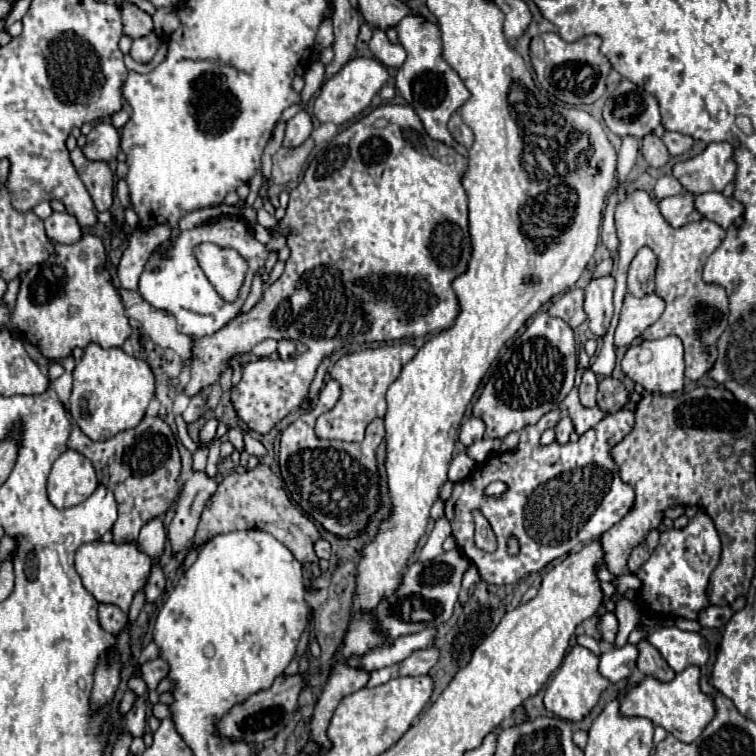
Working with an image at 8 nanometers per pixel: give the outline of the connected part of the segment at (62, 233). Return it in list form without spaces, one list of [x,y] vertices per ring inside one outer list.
[[[52,213],[48,219],[44,219],[44,227],[46,235],[54,243],[74,243],[82,237],[80,225],[68,213]]]

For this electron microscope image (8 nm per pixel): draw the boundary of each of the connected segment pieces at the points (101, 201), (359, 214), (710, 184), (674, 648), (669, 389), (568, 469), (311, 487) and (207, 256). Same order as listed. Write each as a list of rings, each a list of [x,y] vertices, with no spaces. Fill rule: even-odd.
[[[80,147],[70,152],[70,158],[82,183],[86,185],[98,211],[108,211],[114,199],[114,173],[104,161],[88,161]]]
[[[380,105],[378,109],[374,109],[370,115],[362,117],[360,121],[352,123],[348,129],[344,129],[342,133],[338,133],[328,145],[326,149],[318,151],[316,157],[310,161],[302,181],[298,183],[296,189],[290,191],[290,203],[288,203],[288,209],[286,209],[286,217],[280,221],[280,227],[278,231],[286,233],[286,229],[294,229],[298,231],[296,235],[288,235],[286,233],[286,239],[288,239],[288,247],[290,247],[290,259],[286,261],[286,269],[282,273],[282,277],[268,285],[268,289],[264,291],[264,297],[262,301],[258,301],[254,305],[254,309],[250,313],[240,313],[236,319],[232,319],[226,327],[222,327],[216,335],[210,335],[210,337],[202,337],[202,339],[194,339],[194,359],[192,359],[192,379],[190,383],[184,387],[184,393],[188,397],[200,393],[200,389],[208,387],[210,383],[218,381],[222,369],[226,369],[228,365],[228,359],[232,355],[238,355],[238,353],[244,353],[244,351],[250,351],[256,343],[272,337],[272,339],[282,339],[282,337],[288,337],[292,341],[300,341],[302,345],[306,345],[306,353],[302,355],[296,355],[288,361],[282,361],[282,359],[272,359],[272,357],[262,357],[262,359],[254,359],[254,361],[248,361],[242,365],[242,379],[240,383],[236,383],[232,387],[232,405],[238,413],[238,417],[242,421],[248,423],[248,427],[256,433],[268,433],[276,423],[280,423],[288,413],[296,411],[296,409],[308,409],[312,403],[308,401],[308,389],[310,389],[310,383],[316,375],[316,369],[320,365],[320,361],[324,359],[326,353],[332,353],[334,349],[342,347],[342,345],[354,345],[354,343],[372,343],[372,341],[394,341],[394,339],[402,339],[402,337],[424,337],[428,333],[436,333],[436,331],[444,331],[446,327],[450,327],[450,323],[454,323],[454,319],[458,317],[458,299],[454,295],[454,289],[452,289],[452,281],[462,275],[462,271],[466,271],[468,267],[468,261],[470,261],[470,231],[468,231],[468,199],[466,199],[466,191],[462,187],[462,179],[464,179],[464,173],[466,173],[466,167],[468,167],[468,159],[458,155],[452,147],[446,147],[444,143],[440,141],[434,141],[430,139],[430,135],[424,131],[424,125],[420,121],[420,117],[406,105]],[[378,119],[388,119],[390,125],[384,127],[384,129],[378,129],[376,127],[376,121]]]
[[[710,143],[704,153],[674,167],[674,177],[692,193],[722,191],[736,175],[734,147],[730,143]]]
[[[662,627],[648,637],[662,659],[680,673],[688,665],[704,665],[708,661],[708,643],[700,633],[680,631],[678,627]]]
[[[668,335],[656,341],[644,341],[636,347],[630,347],[622,359],[622,371],[638,385],[642,385],[650,393],[672,395],[682,391],[684,387],[684,347],[676,335]],[[640,353],[648,353],[648,361],[640,361]]]
[[[560,409],[550,411],[552,415],[544,415],[536,425],[524,427],[520,431],[520,445],[514,451],[502,451],[486,459],[484,463],[478,465],[474,475],[466,481],[454,483],[450,499],[444,503],[444,513],[446,519],[450,521],[452,527],[452,537],[456,539],[458,549],[478,567],[480,579],[486,583],[494,585],[504,585],[504,583],[516,583],[528,573],[544,569],[550,561],[570,553],[584,541],[592,541],[600,537],[604,531],[608,531],[614,523],[624,519],[634,505],[634,487],[624,483],[618,475],[618,465],[614,459],[610,459],[610,451],[616,443],[620,443],[632,429],[634,429],[634,411],[616,411],[608,417],[604,417],[598,425],[590,427],[582,437],[580,443],[568,443],[568,445],[540,445],[540,435],[546,429],[552,429],[558,425],[558,419],[562,417]],[[502,481],[508,485],[508,491],[502,497],[488,497],[484,491],[490,483]],[[478,509],[492,525],[496,539],[498,539],[498,549],[496,553],[486,553],[474,545],[474,519],[472,511]],[[516,537],[520,551],[516,555],[508,553],[508,539]]]
[[[330,379],[322,389],[318,403],[310,413],[300,415],[282,431],[280,439],[280,471],[282,479],[292,495],[292,499],[316,521],[324,525],[326,531],[338,537],[354,537],[364,527],[368,517],[378,507],[378,471],[374,443],[380,445],[384,439],[384,421],[374,419],[366,437],[360,443],[344,441],[322,441],[314,435],[316,419],[330,411],[340,399],[341,390],[334,379]]]
[[[200,245],[196,247],[196,259],[214,285],[214,289],[226,301],[238,299],[238,291],[246,279],[248,263],[236,255],[232,249],[220,249],[216,245]]]

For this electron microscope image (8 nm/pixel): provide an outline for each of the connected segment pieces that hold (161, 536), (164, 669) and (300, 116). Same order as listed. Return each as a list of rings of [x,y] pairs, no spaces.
[[[156,517],[142,527],[140,537],[138,537],[138,547],[144,553],[148,553],[152,557],[152,561],[156,561],[162,555],[164,543],[166,543],[166,531],[162,525],[162,517]]]
[[[158,657],[158,659],[154,659],[154,661],[148,661],[148,663],[144,663],[142,667],[140,667],[142,672],[142,678],[145,681],[149,690],[155,690],[162,679],[168,675],[168,671],[170,671],[170,665],[162,659],[162,657]]]
[[[302,109],[296,113],[288,123],[286,123],[286,135],[284,135],[284,147],[298,147],[302,145],[312,131],[312,119],[310,115]]]

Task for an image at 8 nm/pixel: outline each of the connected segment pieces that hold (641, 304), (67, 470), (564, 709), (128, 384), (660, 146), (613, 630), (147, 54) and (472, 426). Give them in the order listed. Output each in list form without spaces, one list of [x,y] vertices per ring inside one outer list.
[[[656,293],[644,295],[644,297],[634,297],[626,295],[622,313],[620,313],[620,323],[616,327],[616,345],[630,345],[636,337],[640,337],[664,311],[662,297]]]
[[[64,451],[48,477],[48,497],[54,507],[66,509],[82,503],[98,487],[92,463],[78,451]]]
[[[580,645],[572,647],[570,653],[564,657],[562,665],[558,667],[556,675],[552,677],[552,681],[546,687],[546,695],[544,695],[546,709],[566,721],[580,721],[582,717],[586,717],[590,713],[590,709],[596,705],[600,693],[610,685],[610,681],[606,677],[602,677],[598,671],[598,659],[600,657],[594,655],[586,647],[580,647]]]
[[[88,345],[82,361],[74,369],[74,387],[70,395],[70,415],[78,427],[94,441],[104,441],[120,431],[136,427],[154,397],[154,373],[142,359],[126,355],[120,347],[102,349]]]
[[[646,135],[642,141],[642,155],[648,161],[650,167],[662,167],[670,161],[670,153],[666,151],[666,145],[656,135]]]
[[[604,613],[604,615],[600,615],[596,627],[598,627],[598,633],[600,633],[600,637],[602,637],[604,641],[614,643],[616,633],[618,633],[618,619],[616,619],[614,613]]]
[[[150,33],[148,37],[140,37],[140,39],[134,39],[132,43],[132,49],[130,49],[130,55],[134,61],[138,63],[150,63],[156,49],[160,45],[160,39],[156,33]]]
[[[470,417],[470,419],[462,425],[462,429],[460,429],[460,441],[468,447],[468,445],[472,445],[476,439],[484,437],[484,429],[486,429],[486,425],[482,423],[482,419]]]

